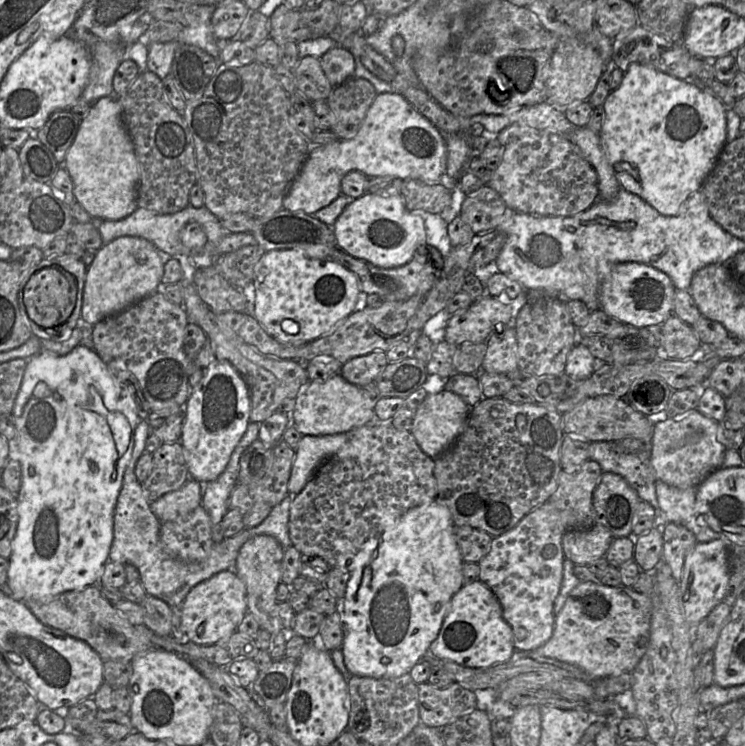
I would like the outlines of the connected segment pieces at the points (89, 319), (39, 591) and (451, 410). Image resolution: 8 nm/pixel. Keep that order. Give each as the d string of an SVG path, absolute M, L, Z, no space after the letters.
M121 236L102 245L87 268L81 324L94 326L104 318L122 312L157 292L162 286L164 273L162 254L166 253L159 252L149 241L133 236Z
M78 345L66 355L57 355L41 350L30 357L26 362L12 414L15 419L17 436L14 441L9 441L13 444L11 457L16 458L21 465L22 481L17 495L18 525L12 542L12 552L8 559L6 586L11 597L18 601L49 602L64 592L82 590L100 582L105 565L110 561L109 552L113 541L115 506L122 487L124 472L132 456L134 432L141 419L138 416L135 401L124 384L113 377L107 363L86 345Z
M445 389L437 394L428 394L415 411L410 432L421 450L436 459L458 438L466 424L470 408L459 395Z

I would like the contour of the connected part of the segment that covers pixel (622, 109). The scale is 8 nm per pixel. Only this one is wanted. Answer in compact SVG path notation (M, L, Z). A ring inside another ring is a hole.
M639 63L628 67L620 86L610 92L602 107L604 119L599 132L600 143L620 187L664 216L678 214L687 199L701 191L727 143L728 108L689 81Z

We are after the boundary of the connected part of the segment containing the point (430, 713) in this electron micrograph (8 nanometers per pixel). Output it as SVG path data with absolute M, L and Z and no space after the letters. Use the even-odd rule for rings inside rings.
M428 682L417 684L419 699L419 716L427 726L443 728L458 718L477 709L477 696L474 691L454 682L445 688L437 688Z

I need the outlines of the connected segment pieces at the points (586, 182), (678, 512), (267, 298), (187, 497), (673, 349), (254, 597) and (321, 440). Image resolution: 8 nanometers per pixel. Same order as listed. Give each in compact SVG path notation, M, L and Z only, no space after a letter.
M514 123L500 131L496 139L502 147L502 160L486 185L502 197L508 209L533 216L573 216L589 209L598 200L597 174L566 135Z
M657 480L655 488L659 506L667 523L674 522L686 527L695 535L698 542L726 539L711 529L698 515L695 505L697 487L681 489Z
M297 249L265 252L254 267L253 315L277 341L302 346L329 333L353 313L361 291L357 276L331 259L313 258Z
M189 478L179 490L151 502L150 509L161 523L186 517L202 504L203 486L204 484Z
M671 314L659 327L660 349L668 359L687 360L701 342L692 327Z
M258 535L243 544L236 560L235 572L244 582L247 591L247 607L262 629L267 630L273 636L284 628L279 613L276 591L282 582L282 560L285 549L272 536Z
M347 433L303 436L296 449L288 484L289 493L297 495L314 476L321 464L333 456L348 440Z

